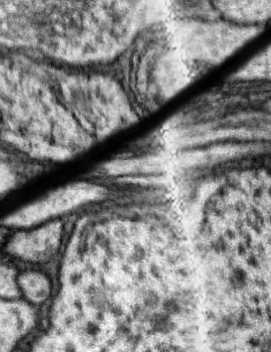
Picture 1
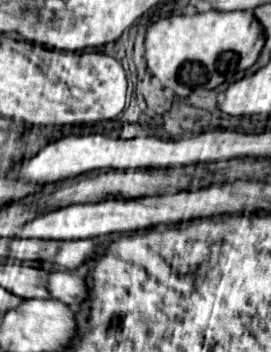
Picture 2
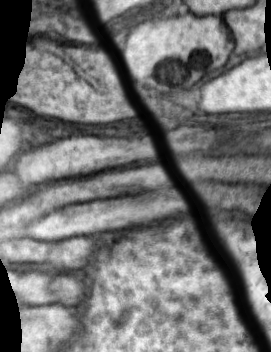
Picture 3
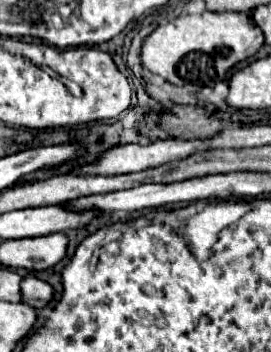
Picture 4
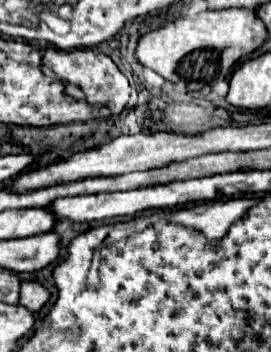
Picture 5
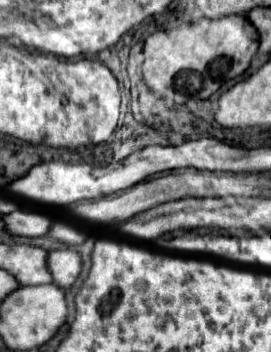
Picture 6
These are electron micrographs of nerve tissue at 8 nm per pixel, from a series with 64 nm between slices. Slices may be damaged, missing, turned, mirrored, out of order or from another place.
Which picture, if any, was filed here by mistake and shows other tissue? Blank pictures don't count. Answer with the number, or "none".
none

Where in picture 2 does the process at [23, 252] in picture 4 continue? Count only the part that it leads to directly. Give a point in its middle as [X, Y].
[76, 253]

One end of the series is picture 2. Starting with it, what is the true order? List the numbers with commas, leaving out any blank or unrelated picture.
2, 6, 3, 1, 4, 5

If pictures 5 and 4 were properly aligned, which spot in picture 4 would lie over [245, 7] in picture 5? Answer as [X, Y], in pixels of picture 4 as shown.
[242, 11]

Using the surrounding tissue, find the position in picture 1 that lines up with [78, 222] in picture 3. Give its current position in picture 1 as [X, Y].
[53, 206]

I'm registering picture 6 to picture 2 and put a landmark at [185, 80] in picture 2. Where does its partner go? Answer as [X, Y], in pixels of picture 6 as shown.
[182, 88]

